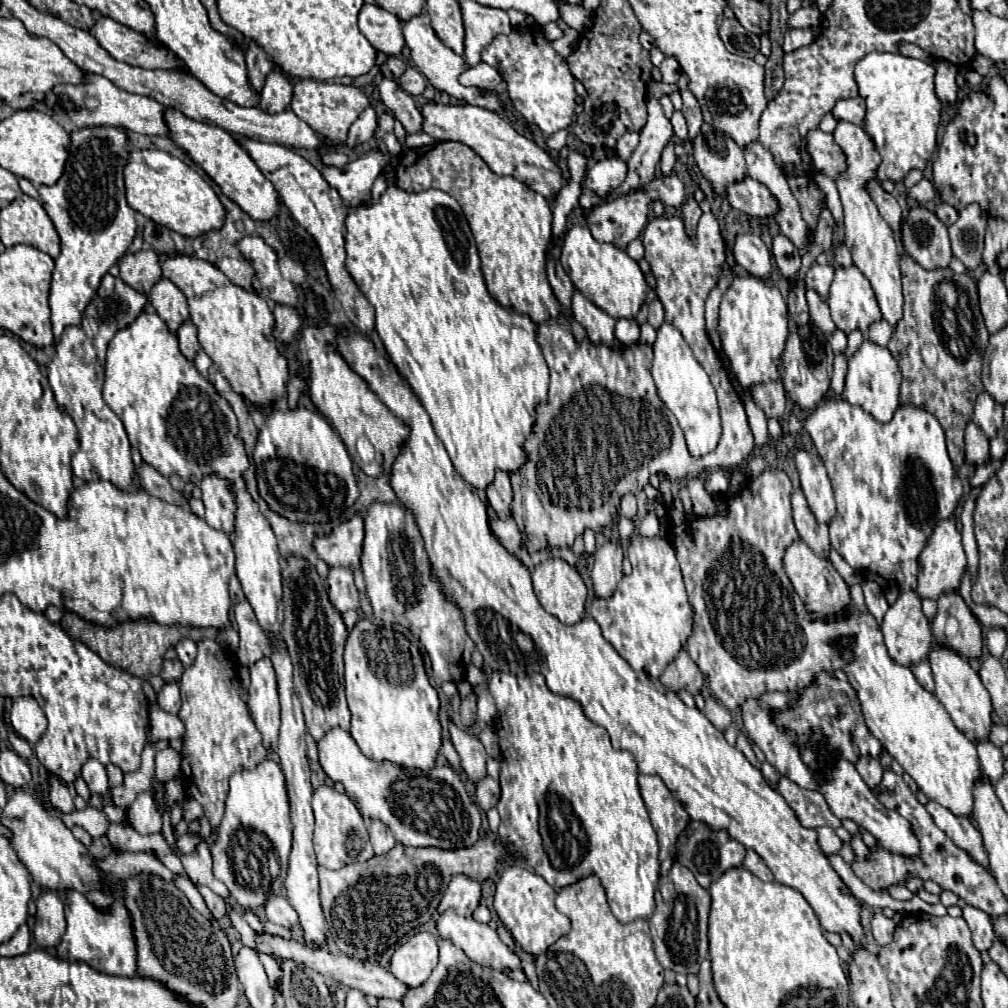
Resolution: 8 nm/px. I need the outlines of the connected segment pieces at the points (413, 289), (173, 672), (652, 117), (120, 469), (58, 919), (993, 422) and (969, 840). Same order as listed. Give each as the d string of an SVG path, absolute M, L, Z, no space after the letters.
M388 181L386 193L378 201L368 201L356 209L352 209L346 217L346 269L350 271L352 279L360 287L360 291L366 295L366 299L376 309L376 331L384 343L386 353L390 355L392 363L398 367L398 371L406 377L418 399L422 401L424 409L428 411L436 435L442 439L456 471L460 477L478 491L484 491L492 481L494 473L500 469L504 473L516 473L522 467L522 461L526 461L526 451L522 449L526 437L530 437L536 417L536 407L540 403L546 403L548 397L548 385L550 385L550 371L546 365L546 359L542 357L542 347L538 345L538 325L528 317L522 315L510 307L500 305L486 289L484 275L480 271L480 257L478 249L472 237L472 231L468 227L468 221L454 197L440 189L428 189L422 193L406 193L396 187L396 181Z
M166 659L166 661L164 661L164 667L162 667L162 679L164 679L166 683L178 681L180 675L182 675L182 671L184 671L184 665L182 665L180 659L174 659L174 661Z
M650 97L648 99L648 123L640 131L640 145L636 147L636 151L632 153L632 157L628 161L628 177L604 201L610 201L618 195L630 193L630 191L646 185L654 177L654 167L660 161L662 149L672 139L672 135L674 135L672 125L664 117L658 99Z
M106 273L96 295L90 299L82 313L80 327L70 325L62 331L60 343L56 345L56 355L48 365L48 381L54 397L68 411L80 431L80 449L72 457L74 475L82 477L84 481L112 481L112 485L122 487L122 491L128 491L134 479L134 463L130 457L130 441L124 425L102 399L104 363L106 349L114 333L134 323L144 311L146 303L148 297L144 293L132 289L120 277Z
M42 891L36 899L36 925L34 925L34 941L40 947L56 947L66 931L64 921L64 905L60 897L52 891Z
M984 391L978 395L972 421L982 429L982 433L986 433L988 439L992 439L996 431L1002 427L1002 411L1004 407Z
M928 801L926 811L932 815L934 823L962 849L966 851L976 863L980 863L982 867L990 869L988 865L988 857L986 857L986 849L982 843L982 835L980 831L974 827L974 823L966 817L956 817L954 813L950 813L948 809L944 809L942 805Z

